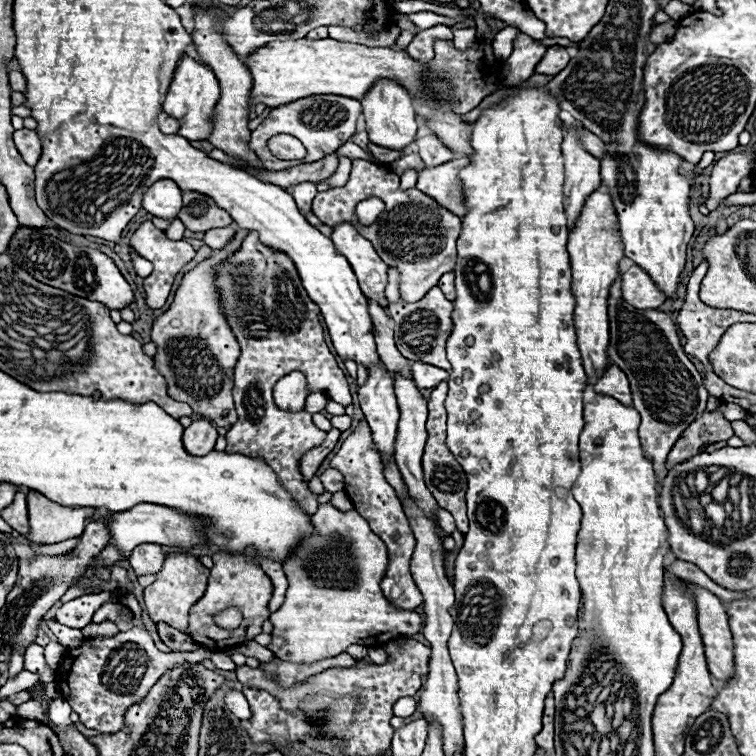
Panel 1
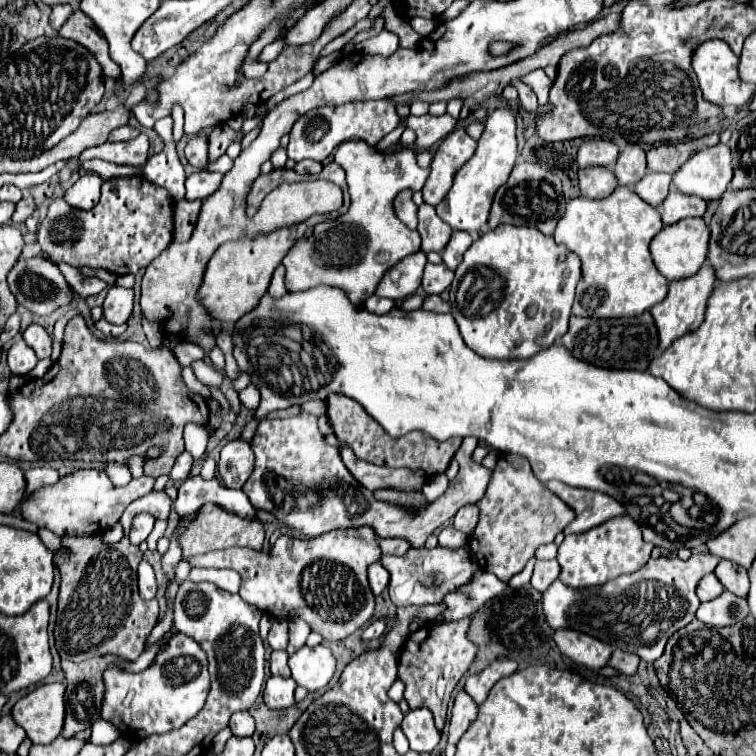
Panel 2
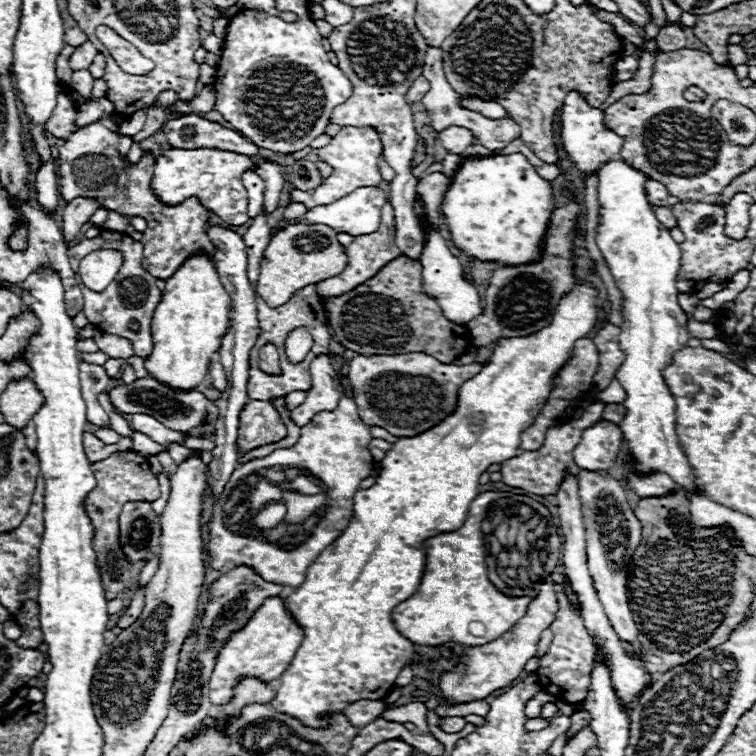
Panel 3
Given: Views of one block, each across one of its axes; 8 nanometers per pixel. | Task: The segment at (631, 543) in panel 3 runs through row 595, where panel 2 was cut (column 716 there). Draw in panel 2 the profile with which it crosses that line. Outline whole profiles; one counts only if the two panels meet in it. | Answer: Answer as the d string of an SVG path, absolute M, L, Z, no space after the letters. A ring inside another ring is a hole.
M722 592L718 598L710 600L710 602L702 602L696 618L712 628L720 628L720 626L732 626L742 622L746 616L750 614L748 608L748 600L734 596L732 592Z

